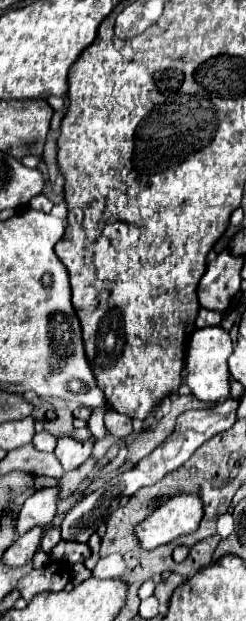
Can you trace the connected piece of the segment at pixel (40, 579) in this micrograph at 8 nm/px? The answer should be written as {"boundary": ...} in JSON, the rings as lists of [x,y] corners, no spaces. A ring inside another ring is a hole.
{"boundary":[[[51,562],[45,568],[31,570],[25,578],[21,578],[19,584],[17,584],[17,590],[29,602],[39,592],[63,590],[65,584],[69,582],[69,578],[71,578],[71,564]],[[59,570],[61,570],[61,574],[59,574]]]}

